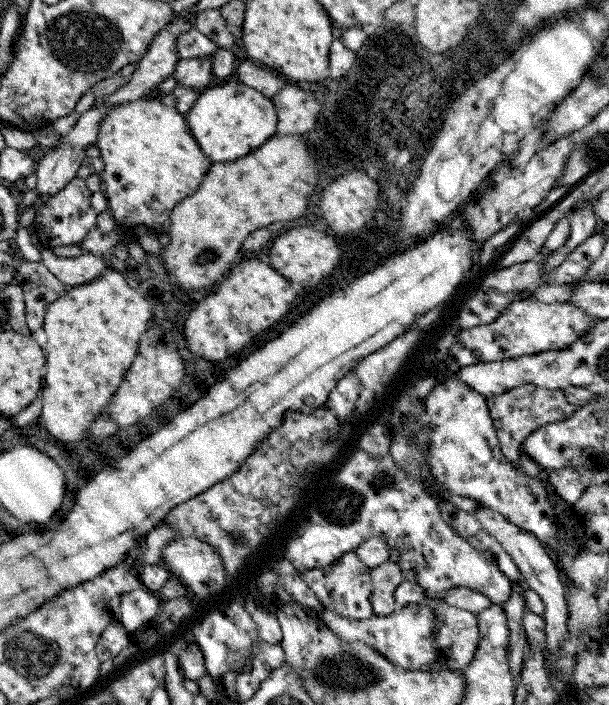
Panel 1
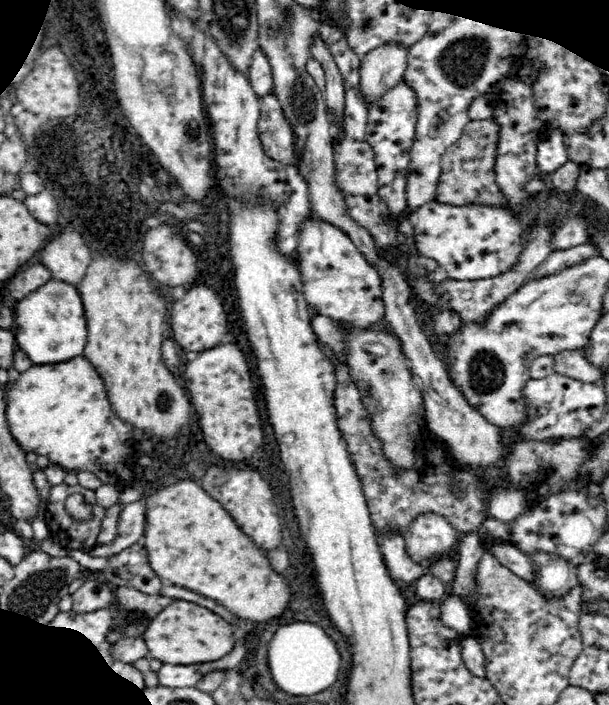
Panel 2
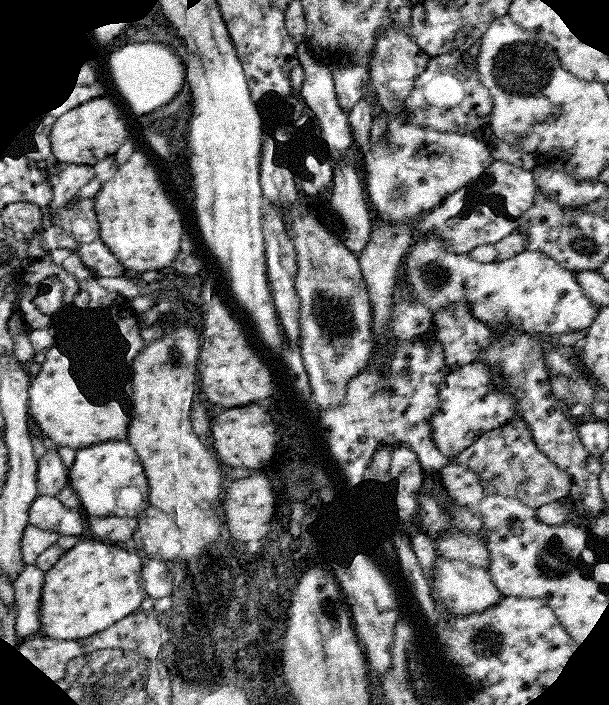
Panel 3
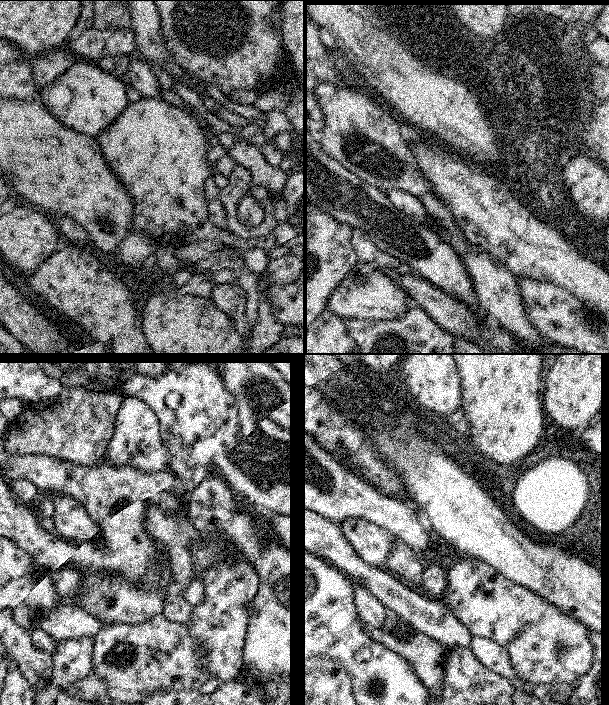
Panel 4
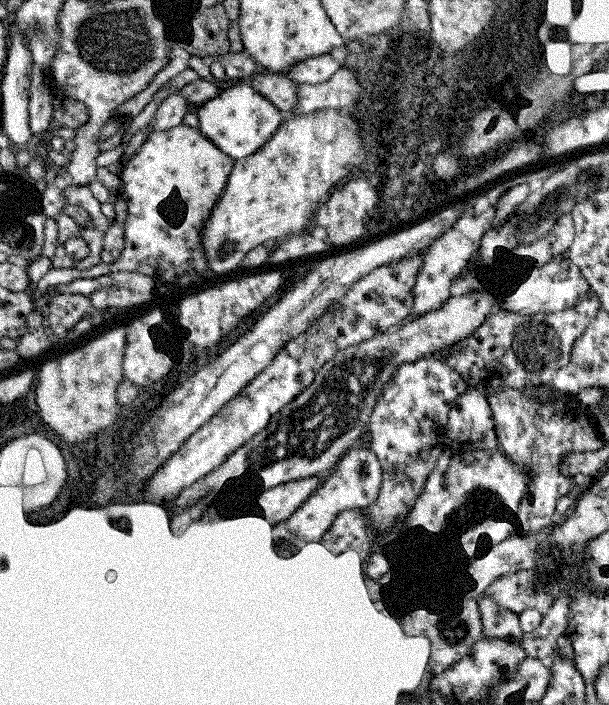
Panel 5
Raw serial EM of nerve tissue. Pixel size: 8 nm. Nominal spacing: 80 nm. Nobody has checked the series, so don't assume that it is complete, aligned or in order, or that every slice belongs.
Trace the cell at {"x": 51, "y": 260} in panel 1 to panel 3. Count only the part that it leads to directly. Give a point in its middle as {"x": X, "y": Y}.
{"x": 99, "y": 258}

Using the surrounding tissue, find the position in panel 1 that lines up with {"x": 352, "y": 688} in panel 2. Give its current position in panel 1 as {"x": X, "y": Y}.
{"x": 28, "y": 544}

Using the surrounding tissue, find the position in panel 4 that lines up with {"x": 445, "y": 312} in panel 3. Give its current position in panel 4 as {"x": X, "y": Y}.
{"x": 183, "y": 526}

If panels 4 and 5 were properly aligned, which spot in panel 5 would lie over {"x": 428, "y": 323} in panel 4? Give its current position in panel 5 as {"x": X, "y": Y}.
{"x": 497, "y": 317}

